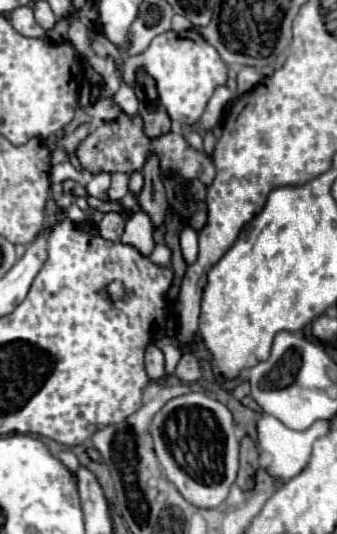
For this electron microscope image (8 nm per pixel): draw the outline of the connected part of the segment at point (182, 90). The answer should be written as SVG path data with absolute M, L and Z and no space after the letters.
M169 30L165 34L159 34L157 38L153 38L143 54L129 58L124 72L132 74L132 87L140 67L145 68L155 78L161 104L165 106L169 118L183 126L195 124L201 118L215 88L227 82L227 64L221 62L217 50L213 50L213 46L209 46L209 42L205 42L205 38L201 38L197 30Z

